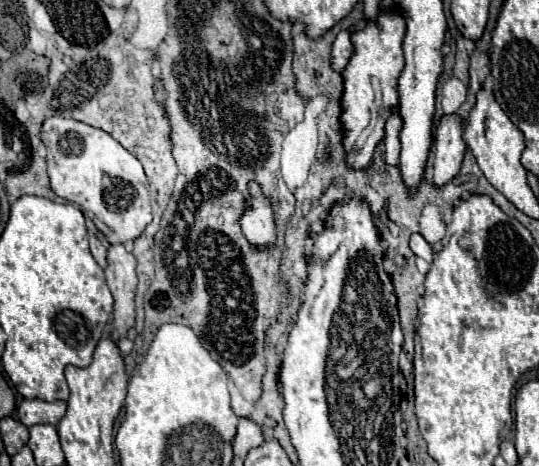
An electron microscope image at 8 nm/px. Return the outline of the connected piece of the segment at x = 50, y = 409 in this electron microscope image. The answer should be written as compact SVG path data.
M40 398L22 400L16 412L18 412L18 420L28 428L34 424L54 424L56 426L66 414L66 402L64 400L46 402Z

